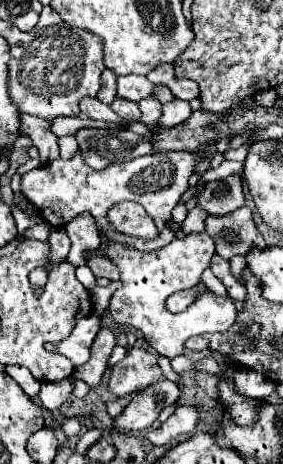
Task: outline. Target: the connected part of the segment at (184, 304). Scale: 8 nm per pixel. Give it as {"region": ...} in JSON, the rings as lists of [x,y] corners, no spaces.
{"region":[[[199,283],[195,287],[183,291],[183,293],[174,293],[166,301],[166,308],[172,313],[179,313],[184,311],[200,293],[208,291],[208,287]]]}

